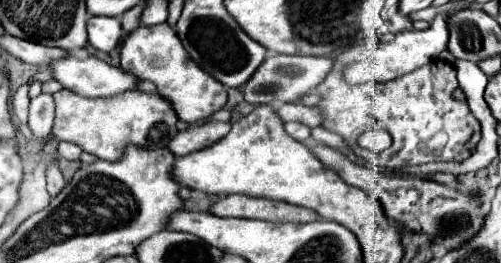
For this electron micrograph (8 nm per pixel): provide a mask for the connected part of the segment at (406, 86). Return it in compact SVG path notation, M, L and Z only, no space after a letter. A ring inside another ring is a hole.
M434 59L428 65L422 65L420 69L406 73L400 79L386 81L386 83L366 83L366 85L348 85L346 83L346 87L348 87L348 91L344 93L338 87L338 81L334 77L326 77L314 89L318 95L326 93L326 97L320 95L320 103L318 103L318 109L322 113L322 127L340 135L356 155L364 157L372 165L392 169L392 167L404 167L404 165L422 165L422 163L430 163L430 161L462 161L472 155L476 143L480 141L480 121L472 115L466 101L452 97L454 91L458 89L456 69L454 69L454 65L450 65L444 59ZM368 129L388 131L392 135L392 147L382 153L374 153L374 151L368 151L368 149L362 149L360 145L356 145L358 137Z

